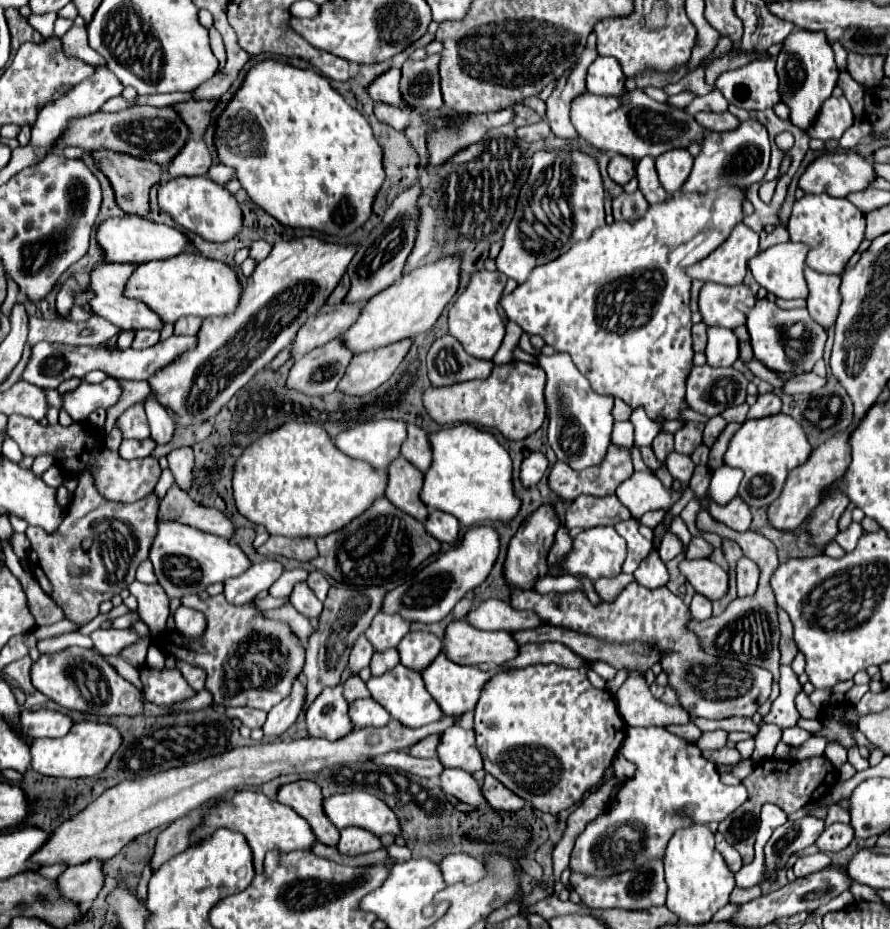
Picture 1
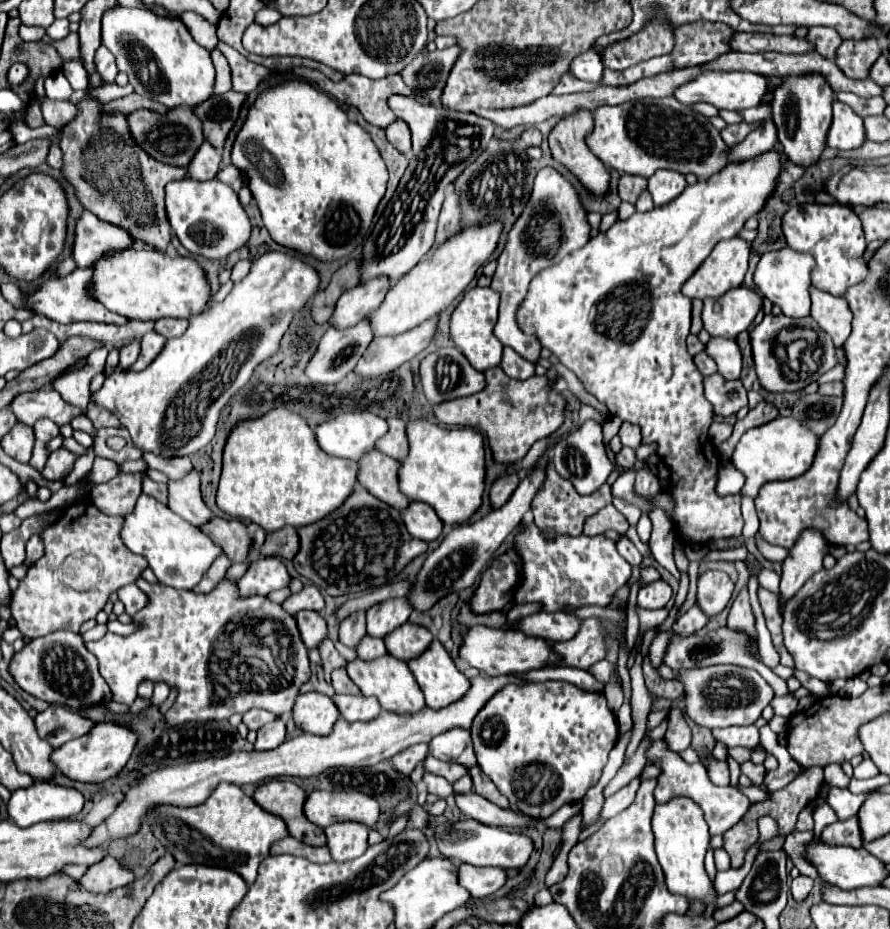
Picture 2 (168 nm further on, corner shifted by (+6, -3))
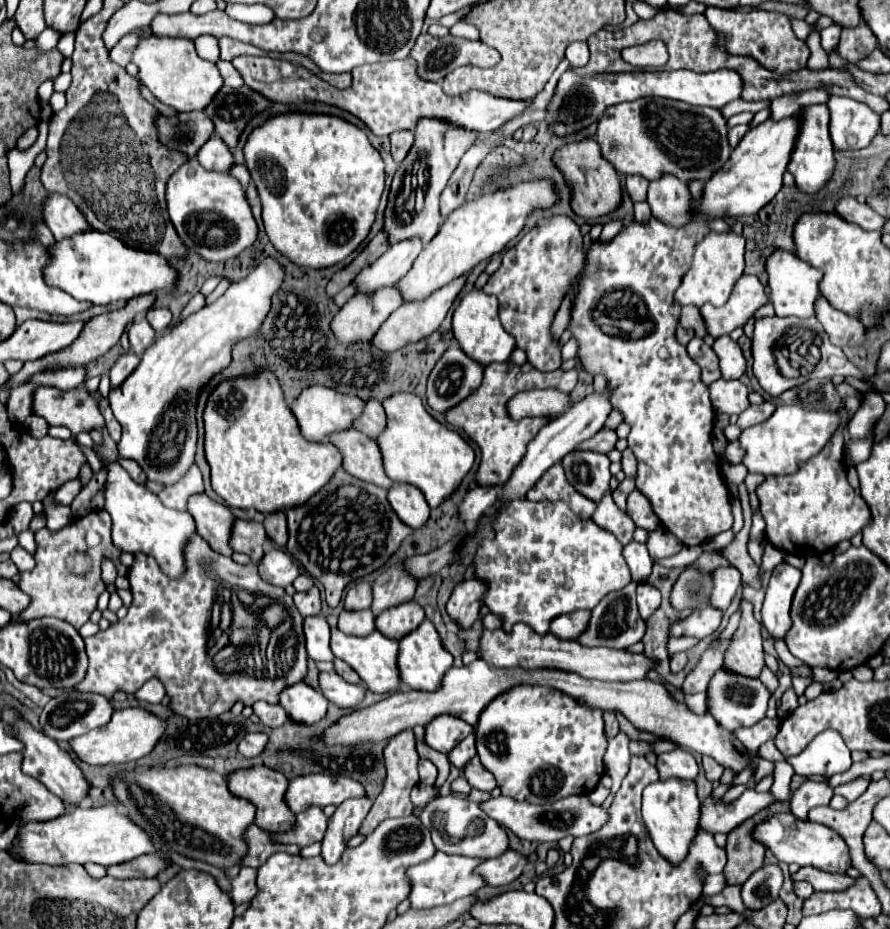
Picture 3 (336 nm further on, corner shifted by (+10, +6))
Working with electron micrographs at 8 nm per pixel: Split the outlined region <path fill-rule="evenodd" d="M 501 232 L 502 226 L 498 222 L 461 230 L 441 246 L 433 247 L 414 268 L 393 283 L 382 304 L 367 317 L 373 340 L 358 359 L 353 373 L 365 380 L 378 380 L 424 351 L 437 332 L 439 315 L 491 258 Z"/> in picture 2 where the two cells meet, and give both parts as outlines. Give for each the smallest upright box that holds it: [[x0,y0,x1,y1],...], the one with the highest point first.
[[367,222,502,338],[353,317,439,380]]

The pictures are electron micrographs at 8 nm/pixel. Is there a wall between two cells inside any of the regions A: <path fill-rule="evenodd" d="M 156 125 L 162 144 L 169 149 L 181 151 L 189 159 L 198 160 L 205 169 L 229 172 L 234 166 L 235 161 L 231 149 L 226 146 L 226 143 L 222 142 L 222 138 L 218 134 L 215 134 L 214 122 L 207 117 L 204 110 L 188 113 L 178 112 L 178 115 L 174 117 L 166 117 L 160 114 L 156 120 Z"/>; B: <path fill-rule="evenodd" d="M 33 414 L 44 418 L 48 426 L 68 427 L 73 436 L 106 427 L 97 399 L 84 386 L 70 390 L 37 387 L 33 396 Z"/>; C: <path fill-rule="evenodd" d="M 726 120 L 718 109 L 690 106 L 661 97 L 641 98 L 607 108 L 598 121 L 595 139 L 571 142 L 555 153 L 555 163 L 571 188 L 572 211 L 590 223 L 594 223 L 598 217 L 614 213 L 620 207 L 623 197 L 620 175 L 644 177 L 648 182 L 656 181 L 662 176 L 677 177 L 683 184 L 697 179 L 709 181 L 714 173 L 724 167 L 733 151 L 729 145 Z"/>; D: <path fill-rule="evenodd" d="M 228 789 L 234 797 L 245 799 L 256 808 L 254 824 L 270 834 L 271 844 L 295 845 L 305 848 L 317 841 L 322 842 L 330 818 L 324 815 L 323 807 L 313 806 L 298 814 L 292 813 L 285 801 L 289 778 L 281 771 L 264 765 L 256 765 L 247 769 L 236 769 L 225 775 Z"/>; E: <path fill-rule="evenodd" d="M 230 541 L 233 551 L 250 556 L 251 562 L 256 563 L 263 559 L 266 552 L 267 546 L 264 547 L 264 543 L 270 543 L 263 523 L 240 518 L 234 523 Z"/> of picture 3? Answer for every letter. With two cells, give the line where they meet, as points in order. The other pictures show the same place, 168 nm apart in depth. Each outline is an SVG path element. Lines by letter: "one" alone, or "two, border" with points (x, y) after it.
A: two, border (214, 134), (197, 151), (196, 158)
B: one
C: two, border (595, 139), (601, 154), (620, 174)
D: two, border (295, 814), (294, 824), (291, 828), (271, 833)
E: one

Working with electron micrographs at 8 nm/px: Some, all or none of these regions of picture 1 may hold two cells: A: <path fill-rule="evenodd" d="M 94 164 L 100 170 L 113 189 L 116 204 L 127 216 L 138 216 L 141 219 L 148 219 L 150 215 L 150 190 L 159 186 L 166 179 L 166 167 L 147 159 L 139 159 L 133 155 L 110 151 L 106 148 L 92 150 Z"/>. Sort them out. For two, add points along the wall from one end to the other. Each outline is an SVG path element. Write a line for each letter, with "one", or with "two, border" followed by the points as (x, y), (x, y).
A: one

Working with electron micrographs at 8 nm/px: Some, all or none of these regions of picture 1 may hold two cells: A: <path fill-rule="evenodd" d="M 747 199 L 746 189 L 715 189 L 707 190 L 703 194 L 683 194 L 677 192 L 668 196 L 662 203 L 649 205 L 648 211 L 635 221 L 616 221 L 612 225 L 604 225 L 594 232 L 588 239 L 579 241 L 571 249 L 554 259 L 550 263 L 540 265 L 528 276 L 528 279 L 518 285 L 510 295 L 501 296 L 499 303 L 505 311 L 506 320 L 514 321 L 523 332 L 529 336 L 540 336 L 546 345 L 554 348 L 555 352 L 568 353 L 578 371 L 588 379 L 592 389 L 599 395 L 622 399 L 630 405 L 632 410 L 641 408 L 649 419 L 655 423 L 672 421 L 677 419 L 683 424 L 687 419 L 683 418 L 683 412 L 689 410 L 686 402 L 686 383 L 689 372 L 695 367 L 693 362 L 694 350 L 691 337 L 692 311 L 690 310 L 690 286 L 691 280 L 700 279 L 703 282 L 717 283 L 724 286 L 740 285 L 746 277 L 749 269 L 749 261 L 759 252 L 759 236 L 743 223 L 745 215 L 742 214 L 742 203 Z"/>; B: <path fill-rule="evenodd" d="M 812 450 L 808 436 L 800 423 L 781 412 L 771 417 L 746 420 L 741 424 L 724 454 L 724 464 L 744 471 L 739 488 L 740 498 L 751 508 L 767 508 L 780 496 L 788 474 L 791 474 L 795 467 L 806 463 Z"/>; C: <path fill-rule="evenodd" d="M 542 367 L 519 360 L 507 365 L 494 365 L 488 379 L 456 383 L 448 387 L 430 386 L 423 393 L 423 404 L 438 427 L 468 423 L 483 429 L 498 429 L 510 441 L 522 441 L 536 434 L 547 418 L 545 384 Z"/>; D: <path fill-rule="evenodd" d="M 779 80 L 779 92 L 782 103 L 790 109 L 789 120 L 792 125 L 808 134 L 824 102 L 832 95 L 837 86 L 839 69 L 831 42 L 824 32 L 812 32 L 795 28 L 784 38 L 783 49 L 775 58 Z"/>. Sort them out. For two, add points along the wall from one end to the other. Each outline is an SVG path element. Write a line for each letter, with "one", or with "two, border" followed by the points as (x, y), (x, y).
A: two, border (742, 223), (740, 222), (704, 258), (690, 264), (685, 269), (685, 273), (691, 279)
B: one
C: one
D: one

